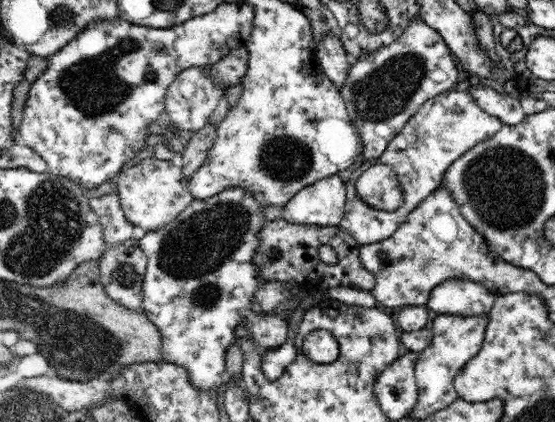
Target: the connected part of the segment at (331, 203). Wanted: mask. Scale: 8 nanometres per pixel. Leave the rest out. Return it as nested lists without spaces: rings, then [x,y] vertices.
[[[339,175],[325,177],[308,187],[296,192],[285,206],[282,206],[283,217],[289,224],[305,224],[313,226],[338,226],[344,218],[346,188]]]

